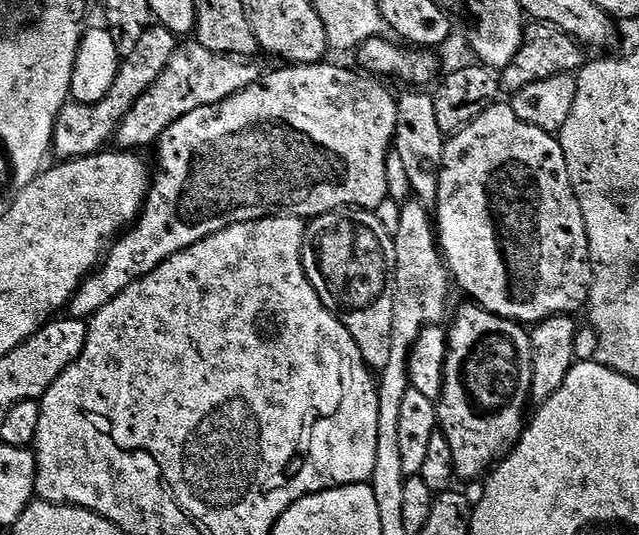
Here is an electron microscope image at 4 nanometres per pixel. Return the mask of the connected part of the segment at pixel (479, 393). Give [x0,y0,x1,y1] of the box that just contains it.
[437,305,534,479]

